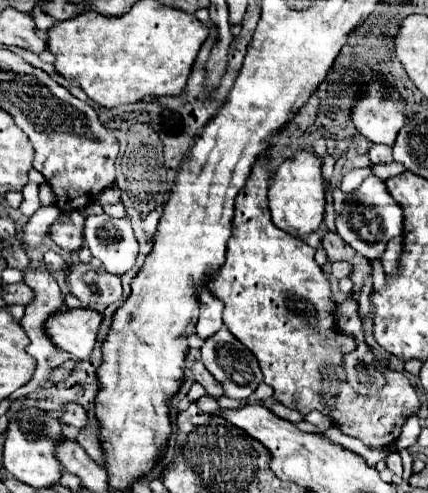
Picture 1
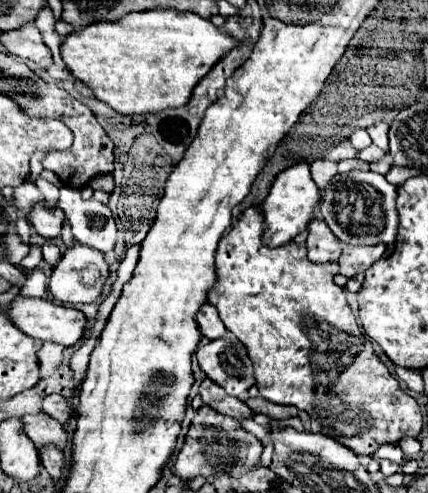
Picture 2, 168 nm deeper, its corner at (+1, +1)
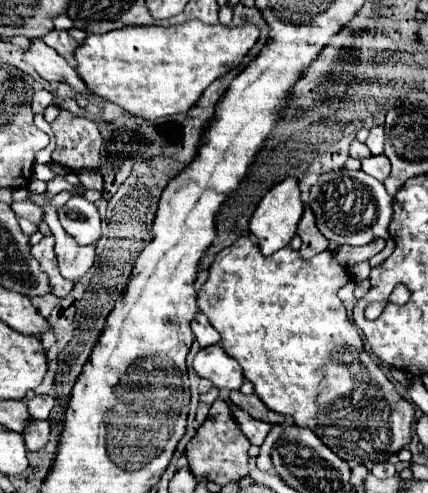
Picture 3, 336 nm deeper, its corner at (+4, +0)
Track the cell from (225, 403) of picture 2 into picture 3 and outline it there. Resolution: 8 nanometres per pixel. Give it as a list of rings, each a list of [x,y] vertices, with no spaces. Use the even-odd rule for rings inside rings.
[[[233,405],[233,415],[235,415],[241,431],[243,431],[245,437],[249,439],[249,443],[251,443],[251,445],[263,445],[263,441],[265,441],[265,437],[267,437],[267,433],[271,431],[273,425],[251,419],[245,411],[241,411],[241,409],[235,407],[235,405]]]

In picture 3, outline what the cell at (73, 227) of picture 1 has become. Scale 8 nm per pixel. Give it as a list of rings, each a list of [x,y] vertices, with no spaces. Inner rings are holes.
[[[26,188],[13,191],[11,209],[15,211],[17,217],[25,217],[25,219],[29,219],[33,223],[41,223],[43,221],[43,209],[31,201],[29,191]]]

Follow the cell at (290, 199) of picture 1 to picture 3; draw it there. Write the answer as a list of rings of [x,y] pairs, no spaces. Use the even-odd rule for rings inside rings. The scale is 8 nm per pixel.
[[[289,177],[281,183],[277,183],[257,205],[251,221],[249,221],[249,231],[257,237],[257,245],[261,249],[261,255],[269,257],[275,251],[283,249],[289,245],[289,241],[293,239],[295,231],[297,231],[297,223],[303,215],[303,201],[301,201],[301,191],[297,187],[297,179]]]

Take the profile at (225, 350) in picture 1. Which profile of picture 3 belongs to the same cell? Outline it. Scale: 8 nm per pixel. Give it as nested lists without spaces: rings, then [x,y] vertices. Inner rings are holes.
[[[211,345],[211,347],[201,349],[195,355],[193,367],[199,377],[209,379],[219,389],[227,389],[227,391],[239,389],[241,383],[245,381],[243,369],[233,357],[229,357],[223,351],[221,345]]]

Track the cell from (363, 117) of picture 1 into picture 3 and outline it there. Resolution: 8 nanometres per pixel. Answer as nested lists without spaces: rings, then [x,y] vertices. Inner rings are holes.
[[[373,127],[373,129],[369,131],[369,137],[367,137],[365,145],[369,147],[371,155],[383,155],[383,141],[385,141],[383,127]]]

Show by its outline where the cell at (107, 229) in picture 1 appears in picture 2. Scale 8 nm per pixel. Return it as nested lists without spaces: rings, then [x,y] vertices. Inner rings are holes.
[[[70,186],[60,188],[58,206],[66,212],[76,242],[90,246],[102,254],[114,252],[114,246],[118,242],[118,228],[108,206],[96,202],[94,198],[84,200],[80,196],[80,190],[74,190]]]

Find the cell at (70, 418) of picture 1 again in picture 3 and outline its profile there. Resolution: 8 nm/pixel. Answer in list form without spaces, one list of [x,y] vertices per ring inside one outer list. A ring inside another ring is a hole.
[[[35,395],[33,399],[27,401],[27,409],[33,419],[47,419],[53,405],[55,405],[55,401],[49,395]]]

